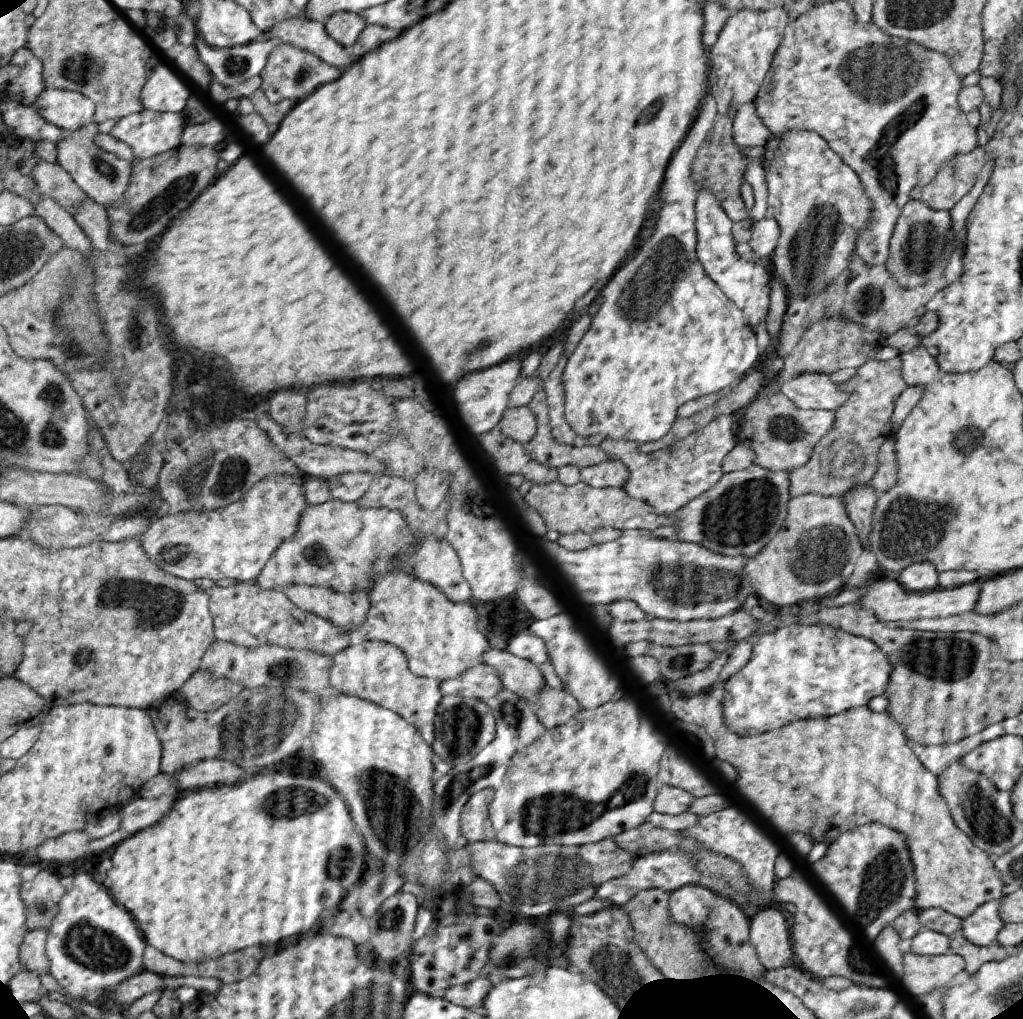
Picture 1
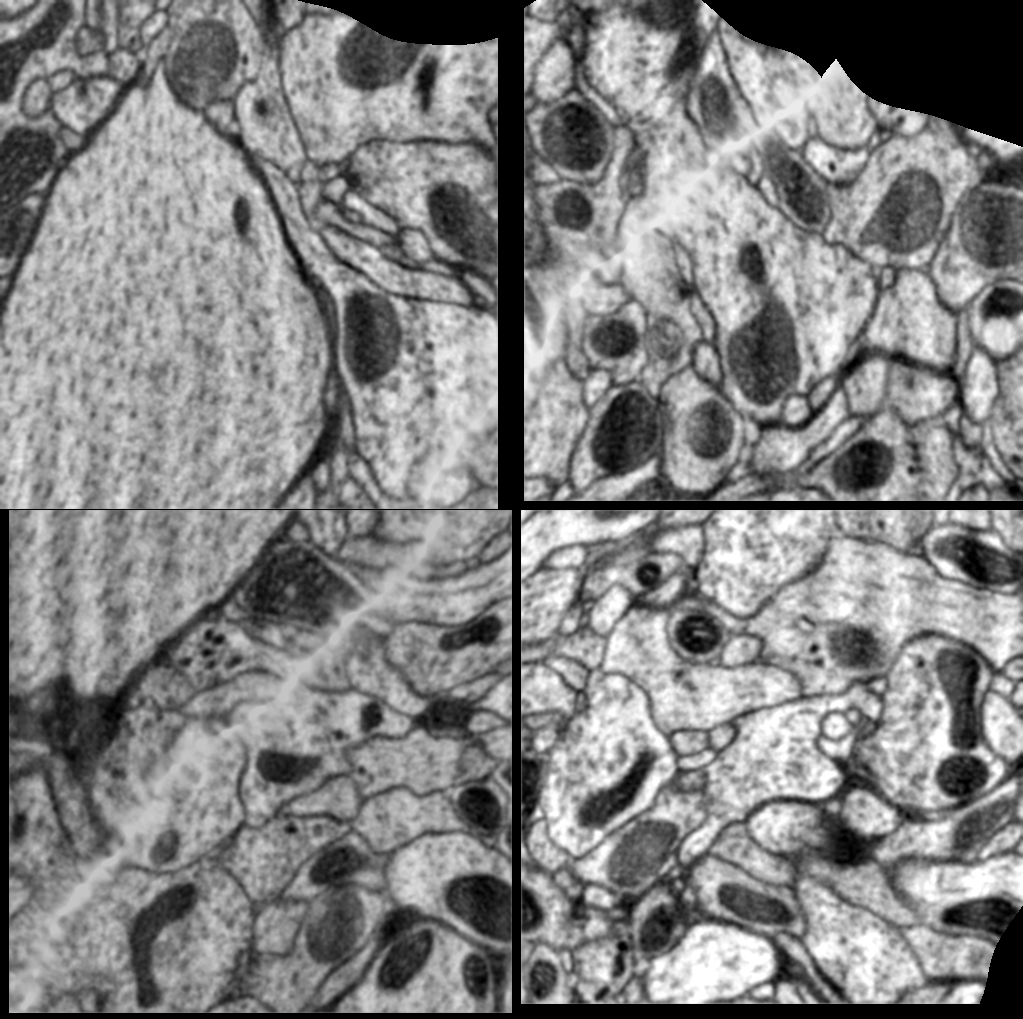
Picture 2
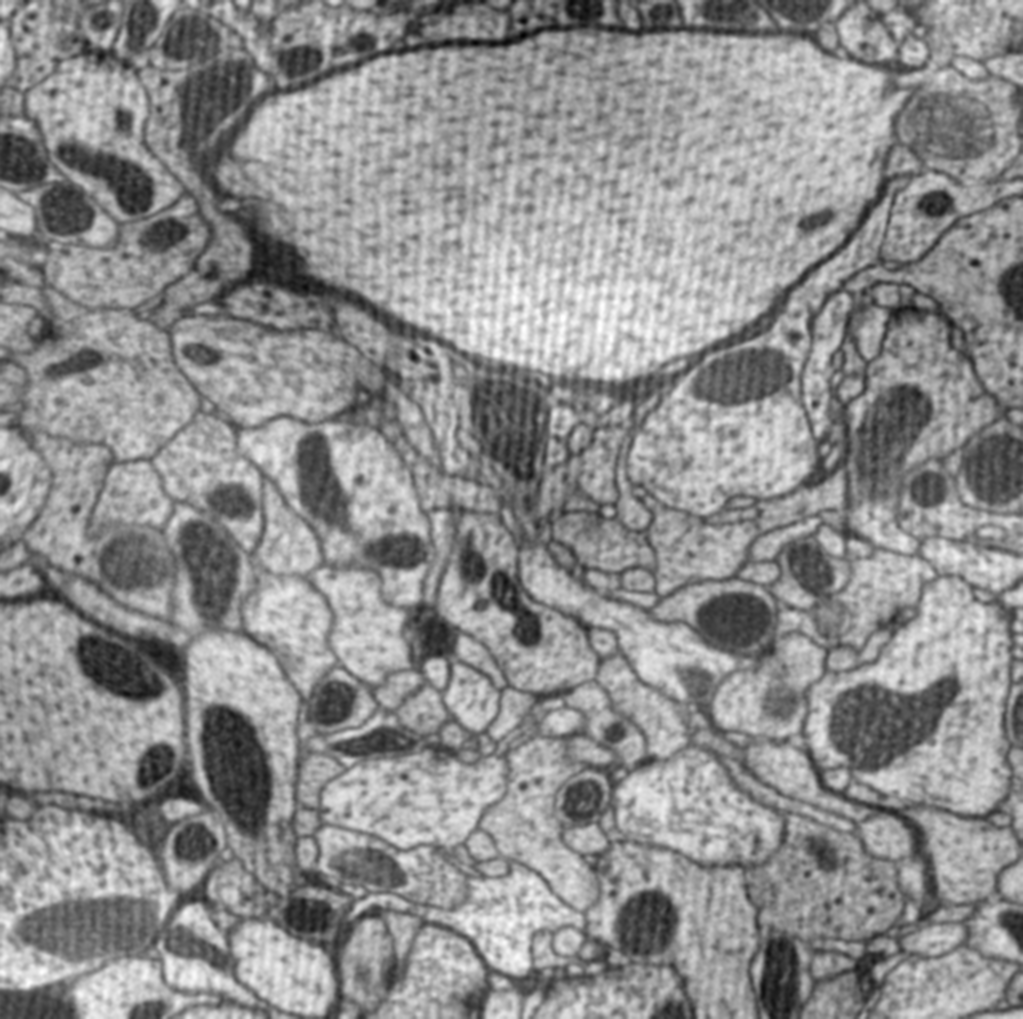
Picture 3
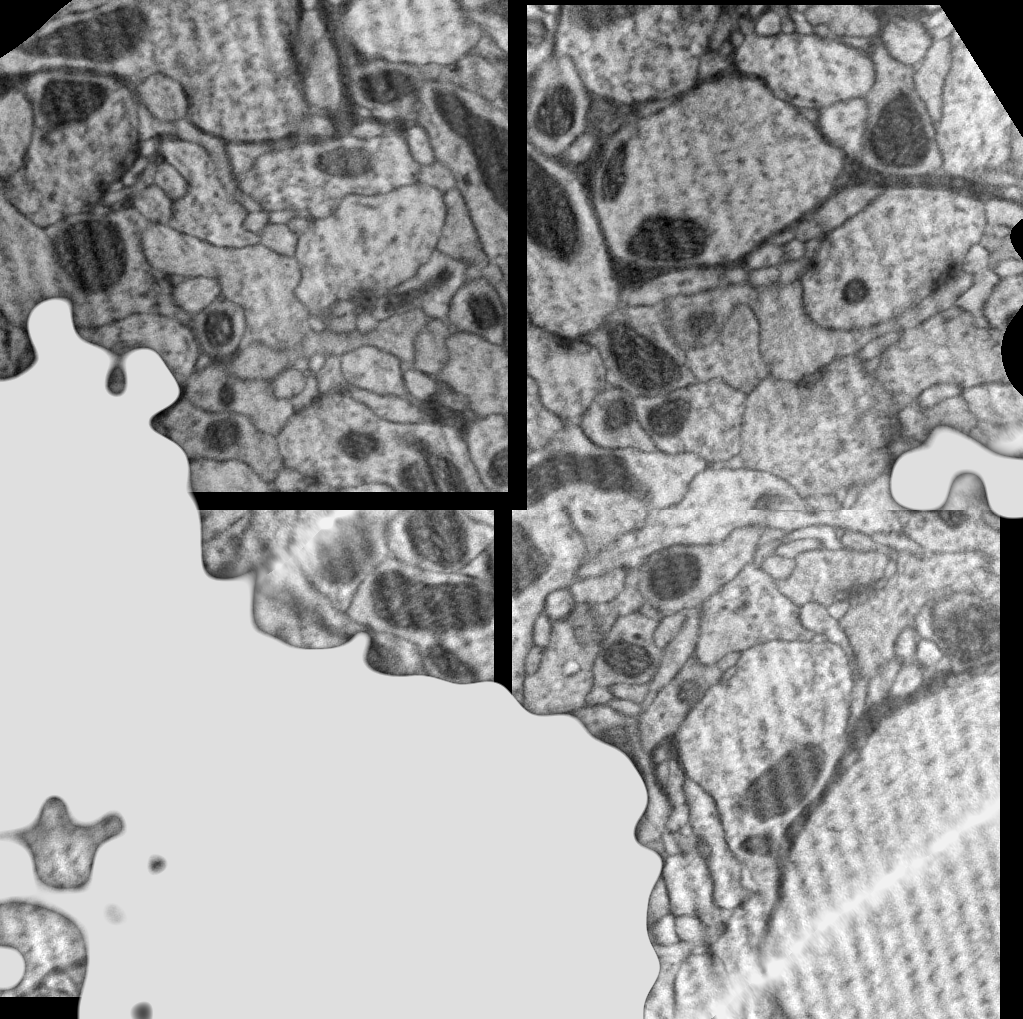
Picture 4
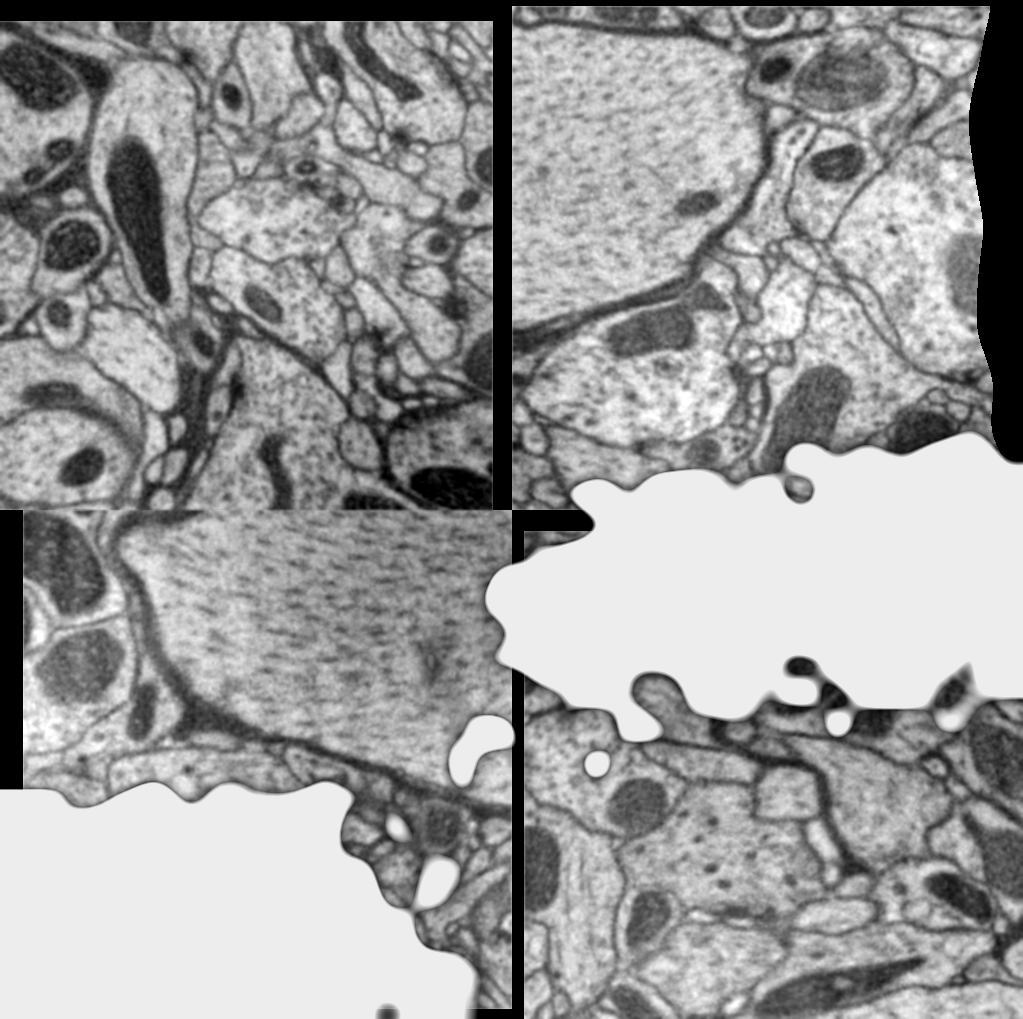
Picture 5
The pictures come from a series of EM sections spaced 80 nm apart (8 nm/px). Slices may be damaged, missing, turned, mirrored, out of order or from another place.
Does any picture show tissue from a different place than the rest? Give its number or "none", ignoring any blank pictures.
none

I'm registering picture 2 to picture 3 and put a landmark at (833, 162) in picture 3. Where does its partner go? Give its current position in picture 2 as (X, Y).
(194, 186)

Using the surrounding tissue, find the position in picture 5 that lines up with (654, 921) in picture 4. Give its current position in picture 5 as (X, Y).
(831, 288)

